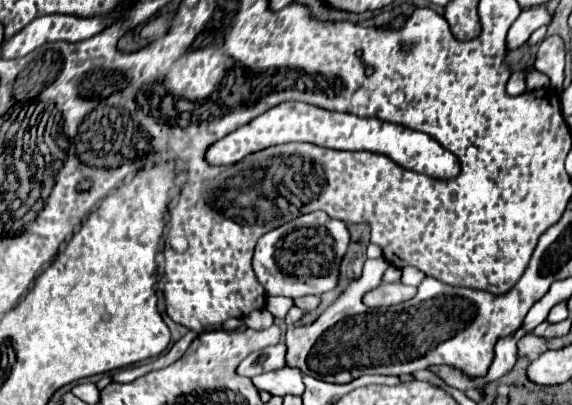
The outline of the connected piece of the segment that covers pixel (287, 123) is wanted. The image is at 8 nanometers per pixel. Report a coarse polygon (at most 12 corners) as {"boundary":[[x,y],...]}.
{"boundary":[[285,101],[209,147],[211,165],[305,141],[371,151],[457,177],[433,137],[381,119]]}

